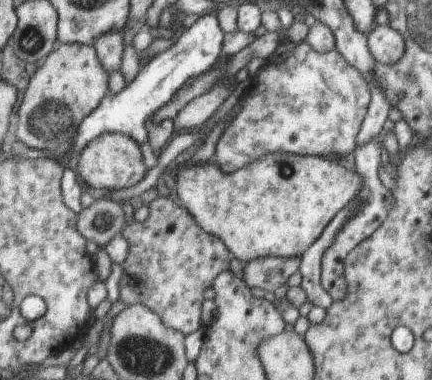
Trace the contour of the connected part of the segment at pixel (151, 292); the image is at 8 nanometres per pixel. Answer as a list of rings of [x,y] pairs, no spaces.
[[[158,196],[148,210],[146,220],[132,220],[122,234],[130,248],[122,262],[118,300],[126,307],[142,304],[150,308],[167,327],[188,336],[200,328],[204,290],[224,270],[230,270],[232,258],[220,238],[203,231],[194,216],[168,196]]]

